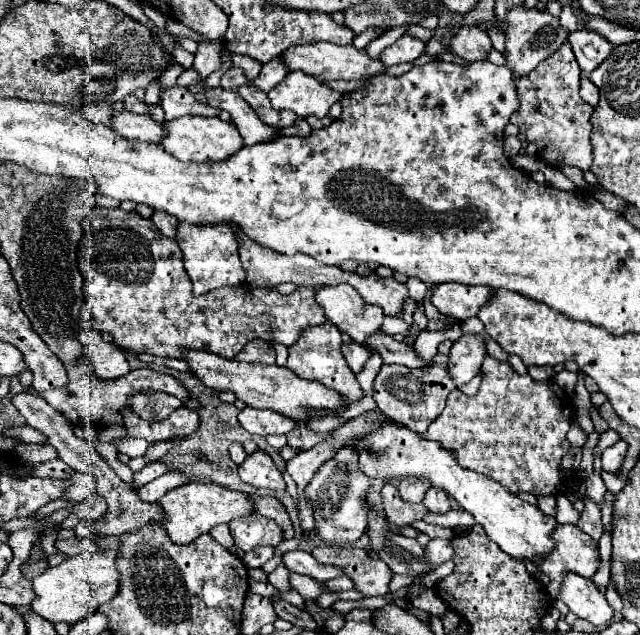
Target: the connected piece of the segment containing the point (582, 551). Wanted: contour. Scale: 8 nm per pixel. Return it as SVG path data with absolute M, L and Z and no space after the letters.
M556 525L552 531L554 551L536 557L536 567L550 579L546 591L558 597L558 587L562 575L578 573L582 577L592 577L598 569L598 545L590 535L580 531L576 525Z

